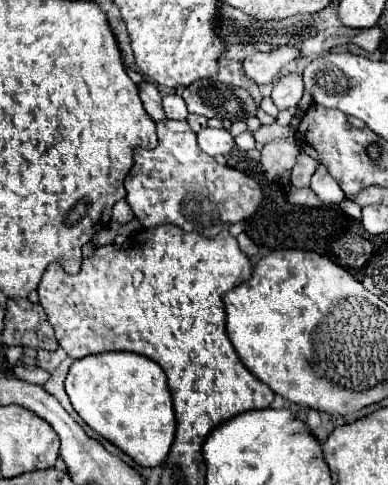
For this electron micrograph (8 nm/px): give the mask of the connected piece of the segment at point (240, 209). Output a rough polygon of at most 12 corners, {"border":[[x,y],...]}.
{"border":[[187,122],[133,150],[125,200],[145,228],[213,238],[261,186],[197,146]]}

